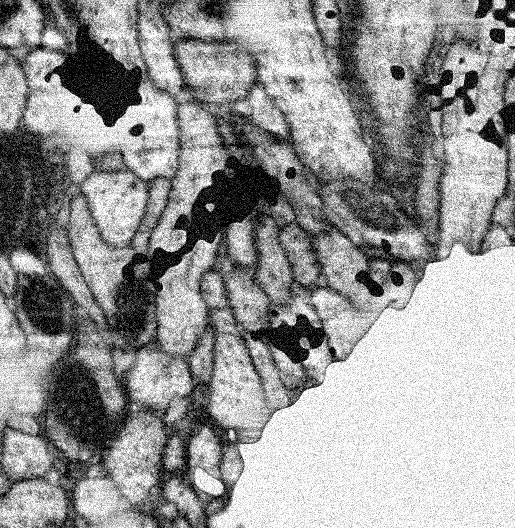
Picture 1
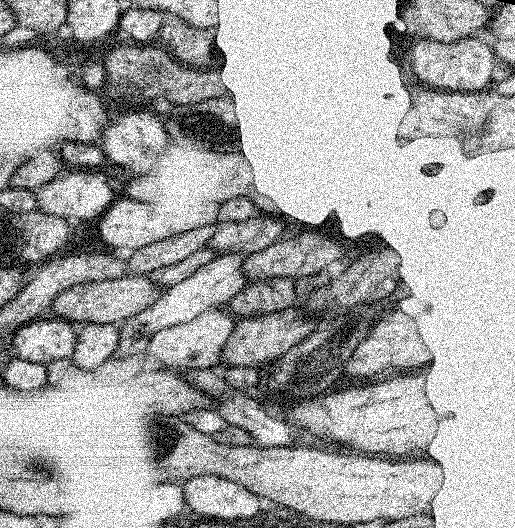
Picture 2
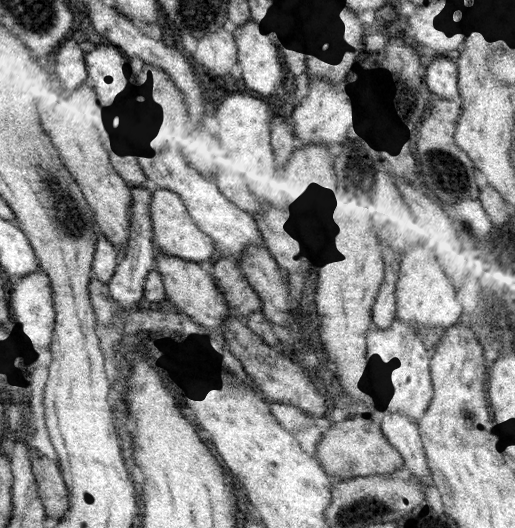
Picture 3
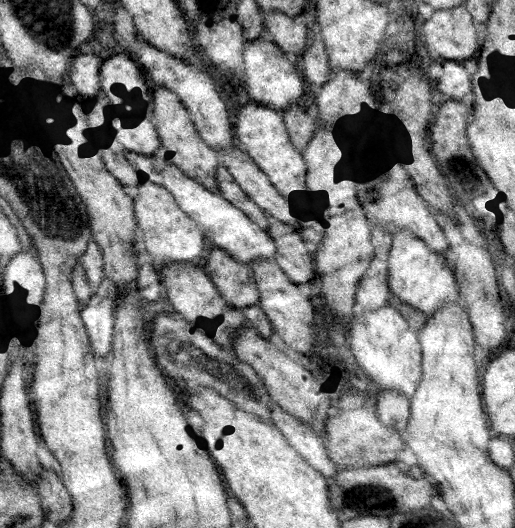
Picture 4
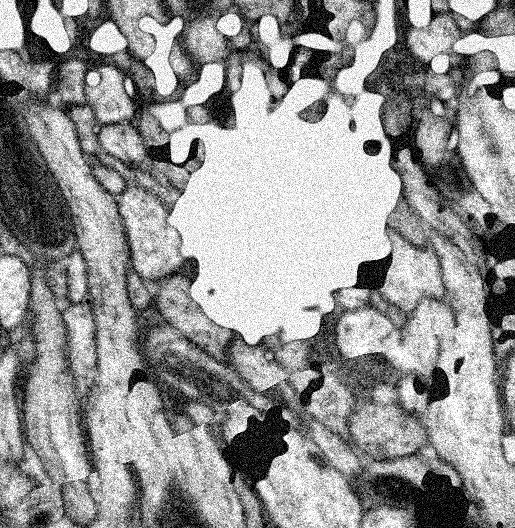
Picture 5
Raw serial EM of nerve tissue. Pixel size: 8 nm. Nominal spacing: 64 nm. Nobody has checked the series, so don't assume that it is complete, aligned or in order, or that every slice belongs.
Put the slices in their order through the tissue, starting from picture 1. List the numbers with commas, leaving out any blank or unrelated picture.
1, 3, 2, 4, 5

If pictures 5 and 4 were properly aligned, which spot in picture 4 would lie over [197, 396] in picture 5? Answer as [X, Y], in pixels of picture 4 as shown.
[213, 390]

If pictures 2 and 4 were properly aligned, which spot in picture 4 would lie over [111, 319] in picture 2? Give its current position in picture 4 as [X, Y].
[163, 140]

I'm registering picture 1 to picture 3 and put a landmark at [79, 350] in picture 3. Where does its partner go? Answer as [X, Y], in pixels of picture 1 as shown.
[460, 224]

